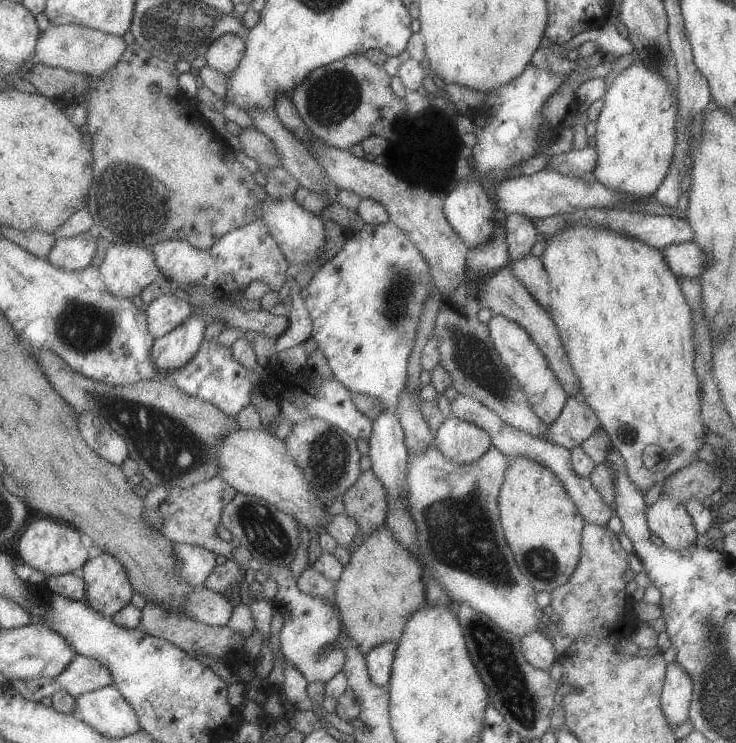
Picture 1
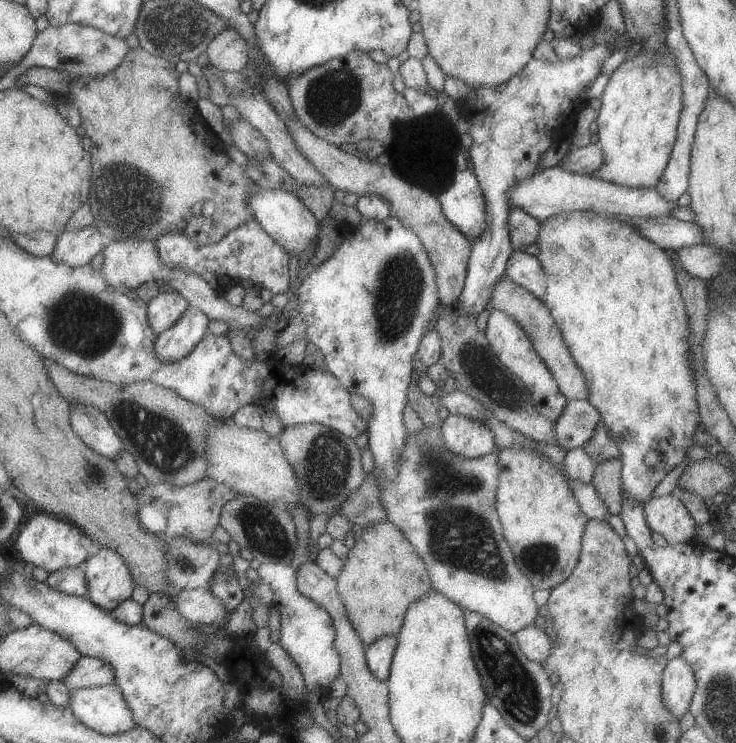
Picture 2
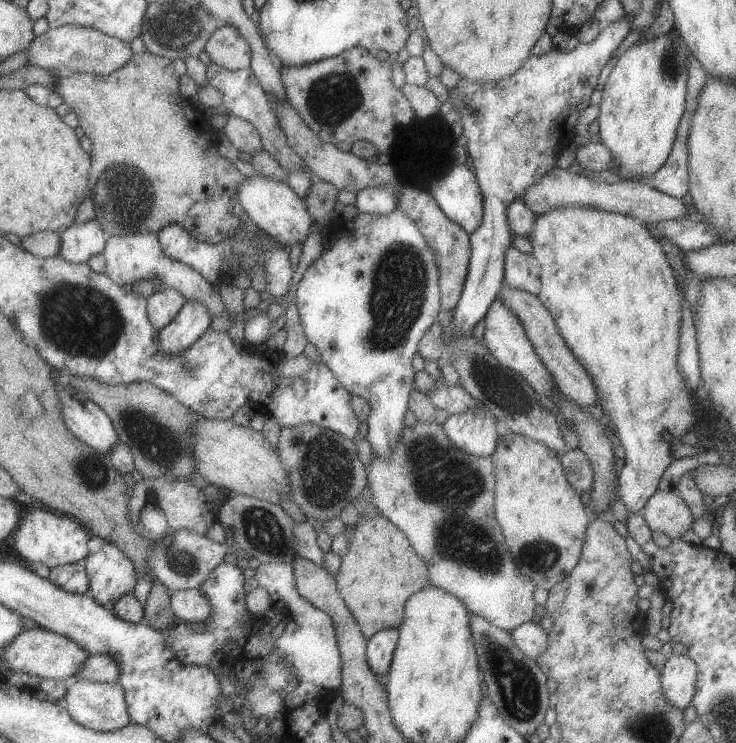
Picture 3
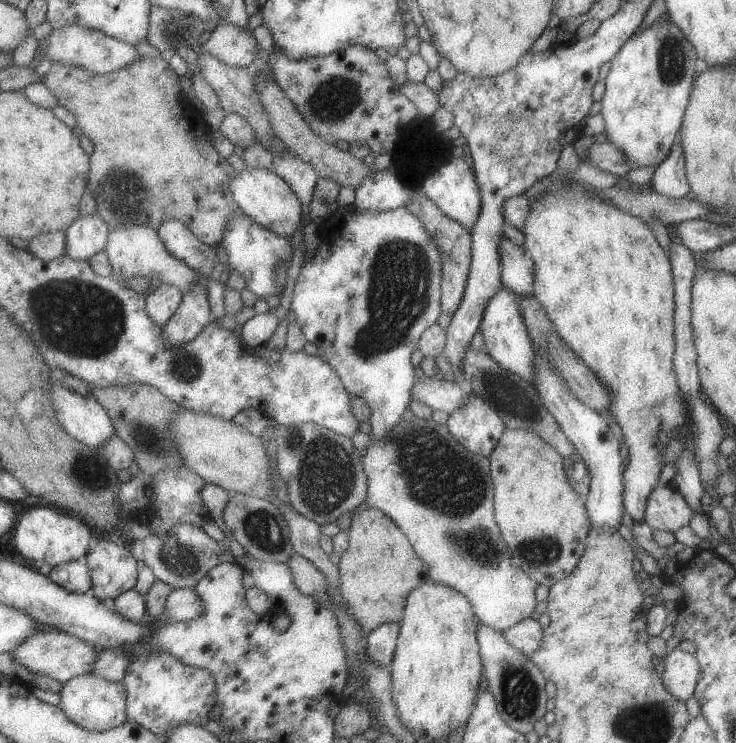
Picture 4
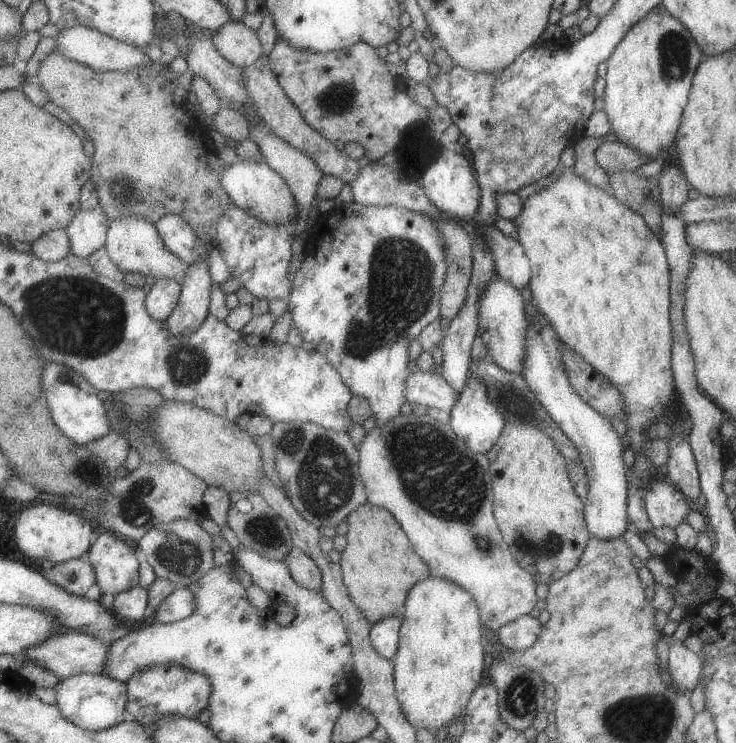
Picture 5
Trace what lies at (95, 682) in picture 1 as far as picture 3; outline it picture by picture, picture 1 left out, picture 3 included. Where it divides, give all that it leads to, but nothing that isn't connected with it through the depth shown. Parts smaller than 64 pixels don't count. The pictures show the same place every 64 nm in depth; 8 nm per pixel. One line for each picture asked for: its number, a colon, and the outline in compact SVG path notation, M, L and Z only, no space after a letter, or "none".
2: M81 658L59 682L63 682L65 688L73 694L85 688L113 686L115 676L113 676L113 668L107 662L97 658Z
3: M93 654L85 660L85 664L79 668L79 672L69 680L69 684L75 680L89 680L89 682L99 682L99 684L117 684L119 668L111 656Z

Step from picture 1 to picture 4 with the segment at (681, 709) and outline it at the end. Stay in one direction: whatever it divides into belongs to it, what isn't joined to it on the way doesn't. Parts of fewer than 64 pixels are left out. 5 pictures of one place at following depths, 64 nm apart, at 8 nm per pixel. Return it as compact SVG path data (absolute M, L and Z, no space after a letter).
M673 648L665 658L665 672L661 676L665 690L673 698L687 702L689 698L693 698L699 680L701 680L701 672L699 672L697 658L693 654Z

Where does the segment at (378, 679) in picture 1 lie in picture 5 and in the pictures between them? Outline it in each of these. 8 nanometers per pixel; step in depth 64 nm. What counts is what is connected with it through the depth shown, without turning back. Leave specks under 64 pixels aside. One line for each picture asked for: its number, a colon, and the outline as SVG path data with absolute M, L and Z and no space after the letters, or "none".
2: M395 636L377 638L373 644L369 644L365 648L367 668L379 682L387 682L387 678L389 678L395 648L397 648L397 638Z
3: M381 628L371 638L367 638L365 658L373 676L375 674L387 676L393 652L397 648L397 640L399 640L399 630L395 628Z
4: M385 622L385 624L377 626L375 630L371 630L371 632L367 634L365 650L367 650L367 656L369 656L371 662L381 664L381 666L383 666L383 664L385 664L385 666L391 666L391 660L393 660L395 648L397 648L399 626L401 626L401 624Z
5: M385 618L371 626L369 642L371 648L375 648L375 652L381 658L393 660L399 644L399 628L401 628L401 618Z

